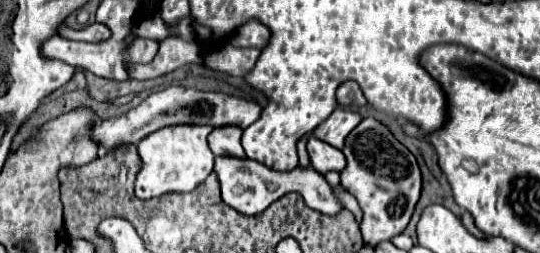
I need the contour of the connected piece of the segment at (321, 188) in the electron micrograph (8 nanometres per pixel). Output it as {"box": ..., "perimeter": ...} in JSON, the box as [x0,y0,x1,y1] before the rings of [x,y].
{"box":[215,156,343,216],"perimeter":[[[217,156],[215,158],[215,174],[221,182],[221,194],[223,202],[243,216],[257,216],[261,214],[269,204],[279,200],[281,196],[289,192],[299,192],[305,198],[305,204],[317,212],[323,212],[327,216],[335,216],[343,210],[339,198],[335,196],[333,188],[327,184],[323,176],[319,176],[313,168],[295,168],[291,172],[275,172],[267,166],[253,162],[253,160],[241,160],[233,156]]]}

